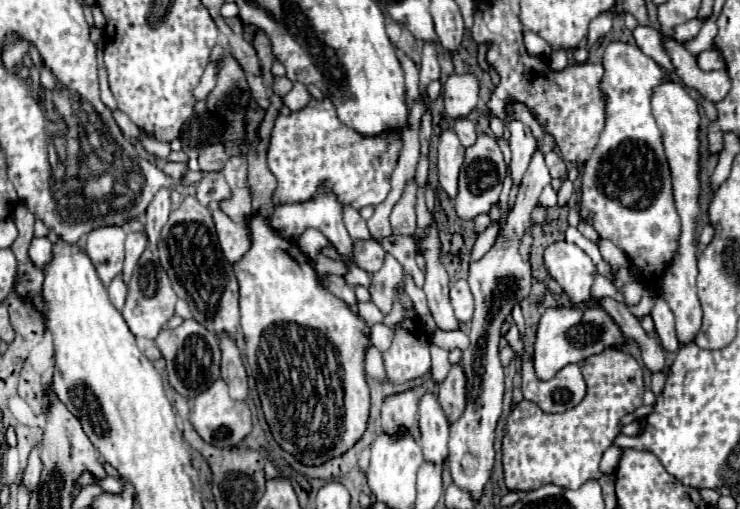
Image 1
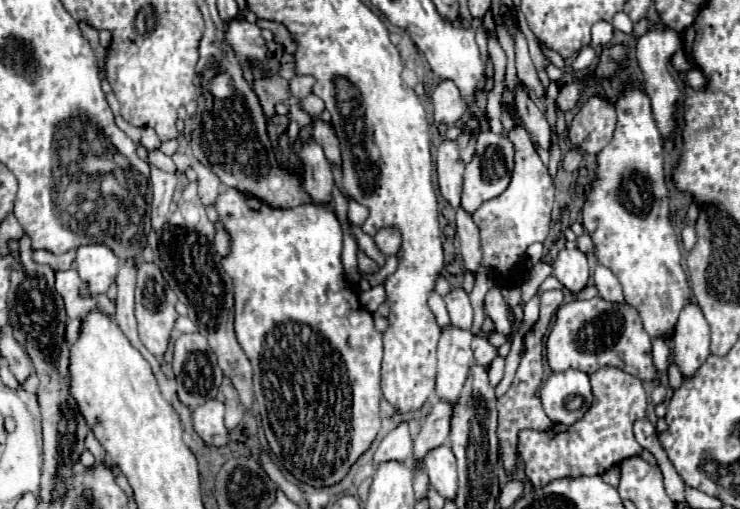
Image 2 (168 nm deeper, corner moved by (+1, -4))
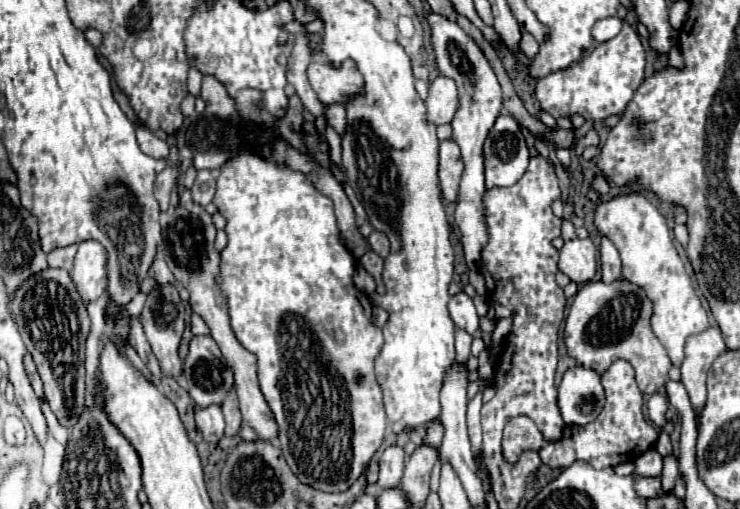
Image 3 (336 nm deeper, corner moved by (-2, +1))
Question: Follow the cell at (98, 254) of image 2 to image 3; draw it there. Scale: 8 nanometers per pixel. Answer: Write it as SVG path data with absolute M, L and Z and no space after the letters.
M94 240L78 244L74 266L70 270L72 282L84 302L98 300L106 290L106 250Z

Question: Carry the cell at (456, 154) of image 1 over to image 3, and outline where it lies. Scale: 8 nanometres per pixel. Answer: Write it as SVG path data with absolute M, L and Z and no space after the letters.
M452 140L440 142L440 170L438 170L438 178L440 178L442 198L446 202L456 202L462 170L464 170L464 166L462 166L458 144L452 142Z

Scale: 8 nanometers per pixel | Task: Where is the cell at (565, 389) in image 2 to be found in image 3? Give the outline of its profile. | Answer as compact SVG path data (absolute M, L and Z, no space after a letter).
M584 366L570 368L558 386L558 406L566 424L588 424L606 402L600 376Z

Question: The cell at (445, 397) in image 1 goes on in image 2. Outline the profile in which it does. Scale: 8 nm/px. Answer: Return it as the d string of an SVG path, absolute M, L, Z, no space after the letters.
M437 401L431 409L431 413L425 417L423 421L423 427L413 443L413 455L417 461L423 459L423 455L445 443L447 441L447 435L449 435L449 423L451 423L451 417L453 417L453 405L447 403L447 401Z

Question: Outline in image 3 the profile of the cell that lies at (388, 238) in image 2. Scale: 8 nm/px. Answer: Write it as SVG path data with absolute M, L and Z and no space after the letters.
M374 230L374 232L370 234L368 242L370 242L372 250L374 250L378 256L382 256L382 258L386 258L386 256L388 256L388 252L390 252L390 242L388 242L388 238L386 238L382 232Z

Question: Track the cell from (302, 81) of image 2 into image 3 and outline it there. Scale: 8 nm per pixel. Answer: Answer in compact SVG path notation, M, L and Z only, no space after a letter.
M350 60L342 62L340 66L330 66L330 62L312 62L308 66L308 78L324 106L346 106L350 98L364 94L364 78Z

